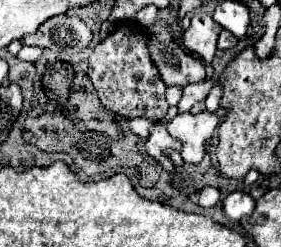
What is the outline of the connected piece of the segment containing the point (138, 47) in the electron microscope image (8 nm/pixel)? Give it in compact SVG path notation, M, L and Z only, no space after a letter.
M122 25L92 49L88 61L88 77L98 91L102 105L126 119L144 117L150 121L160 121L168 111L168 103L164 99L166 85L162 83L154 63L148 57L144 31L138 25Z

